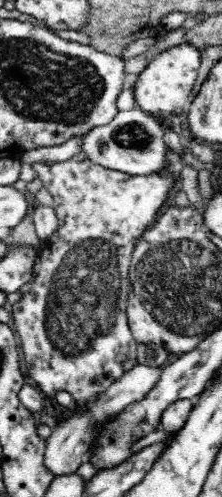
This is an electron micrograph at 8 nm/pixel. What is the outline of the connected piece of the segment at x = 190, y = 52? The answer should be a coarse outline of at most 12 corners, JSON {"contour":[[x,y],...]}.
{"contour":[[202,50],[157,54],[133,86],[136,106],[164,116],[192,100]]}

